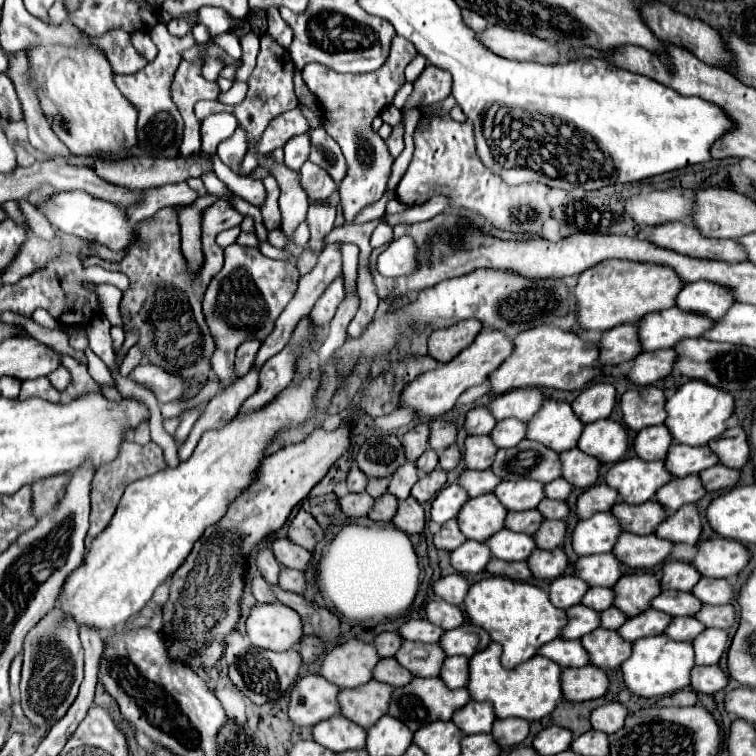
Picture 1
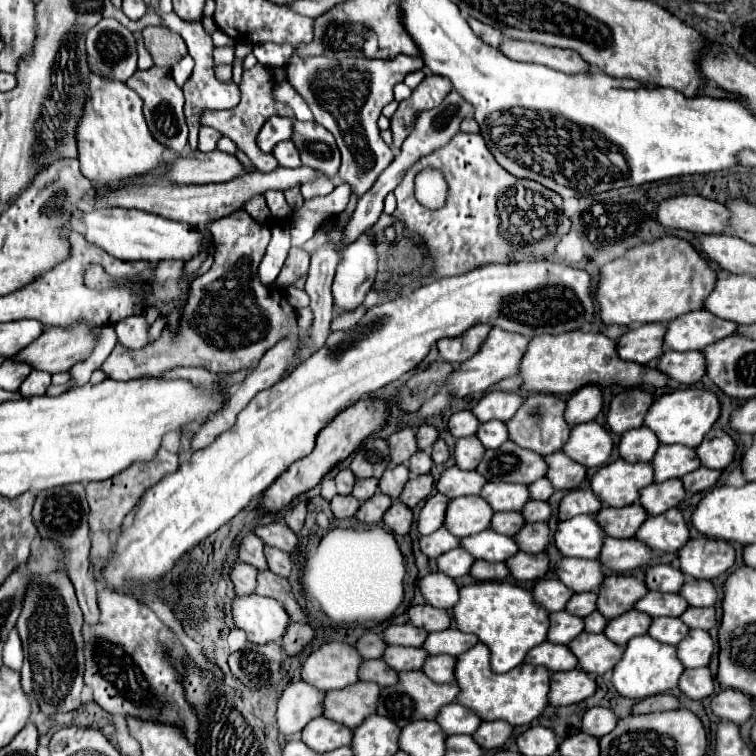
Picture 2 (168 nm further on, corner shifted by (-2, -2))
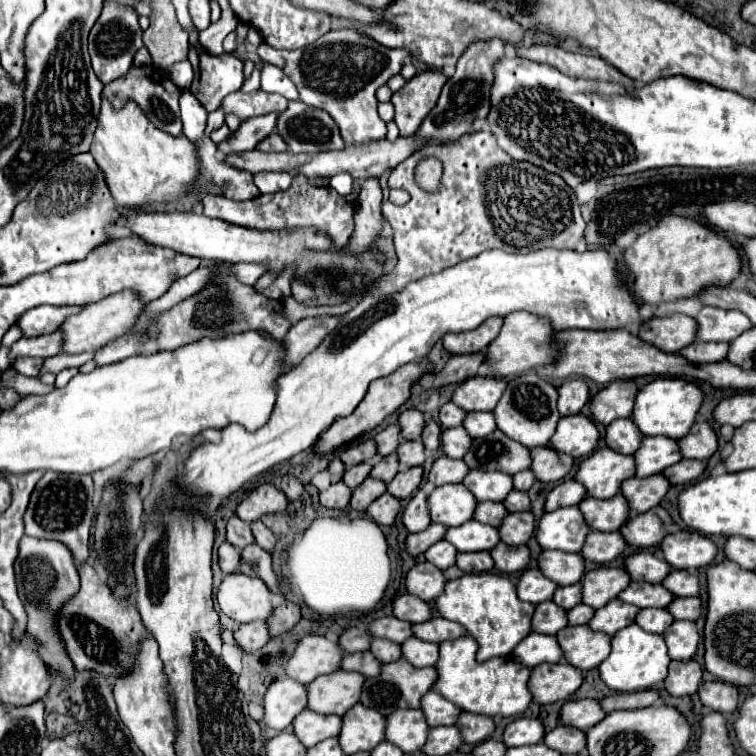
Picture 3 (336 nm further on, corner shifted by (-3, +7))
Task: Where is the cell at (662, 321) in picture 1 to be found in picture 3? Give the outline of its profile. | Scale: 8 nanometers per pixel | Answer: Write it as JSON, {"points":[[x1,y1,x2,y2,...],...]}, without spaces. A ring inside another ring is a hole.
{"points":[[702,307,696,317,700,341,734,341,744,331,752,329,752,321,744,313,724,311,718,307]]}

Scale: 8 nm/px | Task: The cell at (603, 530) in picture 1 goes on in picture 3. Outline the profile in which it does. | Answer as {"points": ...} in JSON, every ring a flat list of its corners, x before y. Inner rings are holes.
{"points":[[564,507,544,513,536,527,536,541,542,549,560,549,578,553,584,545,590,527,578,507]]}

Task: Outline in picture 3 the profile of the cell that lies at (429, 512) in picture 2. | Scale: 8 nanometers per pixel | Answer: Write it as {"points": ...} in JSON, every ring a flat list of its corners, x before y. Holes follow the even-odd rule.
{"points":[[418,491,406,505,402,513,402,523,408,533,418,533,424,531,430,525,430,513,426,509,426,493]]}

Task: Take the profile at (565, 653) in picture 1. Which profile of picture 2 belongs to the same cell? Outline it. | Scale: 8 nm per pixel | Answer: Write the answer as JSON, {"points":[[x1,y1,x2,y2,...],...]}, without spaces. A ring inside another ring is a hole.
{"points":[[543,642,541,646,535,646,527,654,525,662,535,666,547,666,551,672,575,670,579,664,577,656,565,644,551,644,551,642]]}

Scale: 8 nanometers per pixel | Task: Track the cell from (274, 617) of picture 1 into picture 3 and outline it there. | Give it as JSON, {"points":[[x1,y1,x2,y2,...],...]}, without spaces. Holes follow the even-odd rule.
{"points":[[240,571,224,577,218,587,216,599,222,613,238,623,248,623,256,619,266,621,270,609,274,609,266,583,262,583,258,577,248,577]]}

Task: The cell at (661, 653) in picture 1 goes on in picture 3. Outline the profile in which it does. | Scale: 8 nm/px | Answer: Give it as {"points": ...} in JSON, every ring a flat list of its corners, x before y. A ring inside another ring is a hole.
{"points":[[636,623,620,629,612,641,612,651,610,655,600,663,600,679,606,683,608,689,612,691,642,691,648,687,654,687,656,683,662,683,668,673,668,649,666,643,662,641,662,635,648,633,640,629]]}

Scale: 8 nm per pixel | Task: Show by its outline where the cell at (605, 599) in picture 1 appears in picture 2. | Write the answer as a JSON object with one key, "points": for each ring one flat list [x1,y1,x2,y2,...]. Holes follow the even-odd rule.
{"points":[[581,592,581,594,575,594,567,606,567,610,571,614,577,614,581,618,589,616,591,612,597,610,597,594,595,592]]}

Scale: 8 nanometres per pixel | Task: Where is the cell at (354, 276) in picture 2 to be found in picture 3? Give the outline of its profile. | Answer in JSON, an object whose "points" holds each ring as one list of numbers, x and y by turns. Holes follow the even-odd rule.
{"points":[[368,177,362,181,362,191,358,197,358,211,356,211,356,229,346,249,352,253,362,253,362,249,370,249,376,243,376,237,382,229,382,187,378,177]]}

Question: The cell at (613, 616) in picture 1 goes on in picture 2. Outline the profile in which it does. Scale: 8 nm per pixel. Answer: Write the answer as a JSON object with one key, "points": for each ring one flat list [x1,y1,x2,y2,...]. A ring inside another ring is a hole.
{"points":[[601,612,589,614,589,618,585,618,585,630,587,630,587,632,603,632,605,626,607,626,607,622,609,622,609,620,607,620]]}

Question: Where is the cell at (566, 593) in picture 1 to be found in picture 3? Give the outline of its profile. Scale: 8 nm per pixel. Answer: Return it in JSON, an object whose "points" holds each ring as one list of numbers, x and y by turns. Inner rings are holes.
{"points":[[530,567,520,575,520,579,516,583,516,593,522,601,538,605,542,601,550,601,556,587,558,585,554,585,554,581,542,577,542,573,538,573,536,567]]}

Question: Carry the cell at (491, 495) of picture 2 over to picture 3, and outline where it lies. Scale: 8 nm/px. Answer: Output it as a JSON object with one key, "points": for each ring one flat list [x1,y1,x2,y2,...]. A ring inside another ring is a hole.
{"points":[[470,469,462,485,472,491,476,501,504,501,506,493,512,491,512,477,506,473]]}

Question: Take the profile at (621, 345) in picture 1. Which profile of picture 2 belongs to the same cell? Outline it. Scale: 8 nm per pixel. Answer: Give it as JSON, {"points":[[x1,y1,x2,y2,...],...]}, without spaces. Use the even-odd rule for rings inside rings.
{"points":[[641,324,637,328,629,328,617,340,619,358,637,364,647,364,651,360,657,360,663,354,661,334,665,334,663,324]]}

